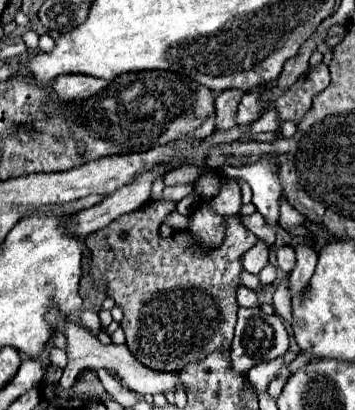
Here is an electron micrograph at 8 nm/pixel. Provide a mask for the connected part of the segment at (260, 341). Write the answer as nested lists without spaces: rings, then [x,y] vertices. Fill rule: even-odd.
[[[240,307],[238,323],[232,341],[232,367],[240,373],[248,373],[250,367],[262,361],[272,361],[288,351],[288,333],[278,315],[266,315],[258,307]]]

